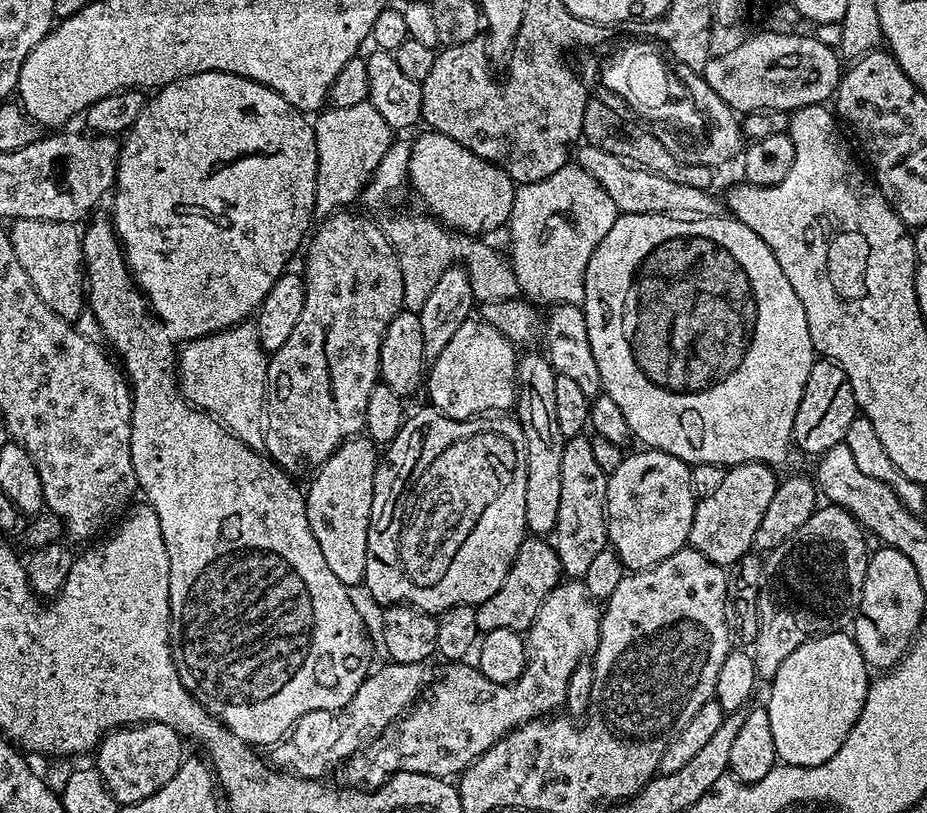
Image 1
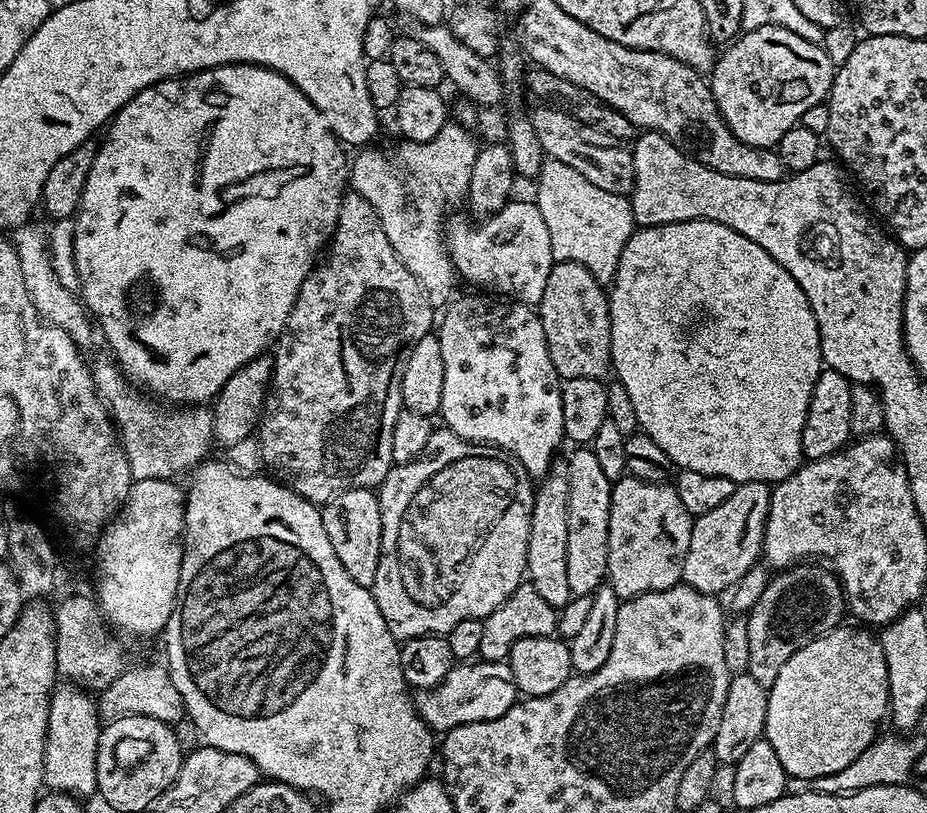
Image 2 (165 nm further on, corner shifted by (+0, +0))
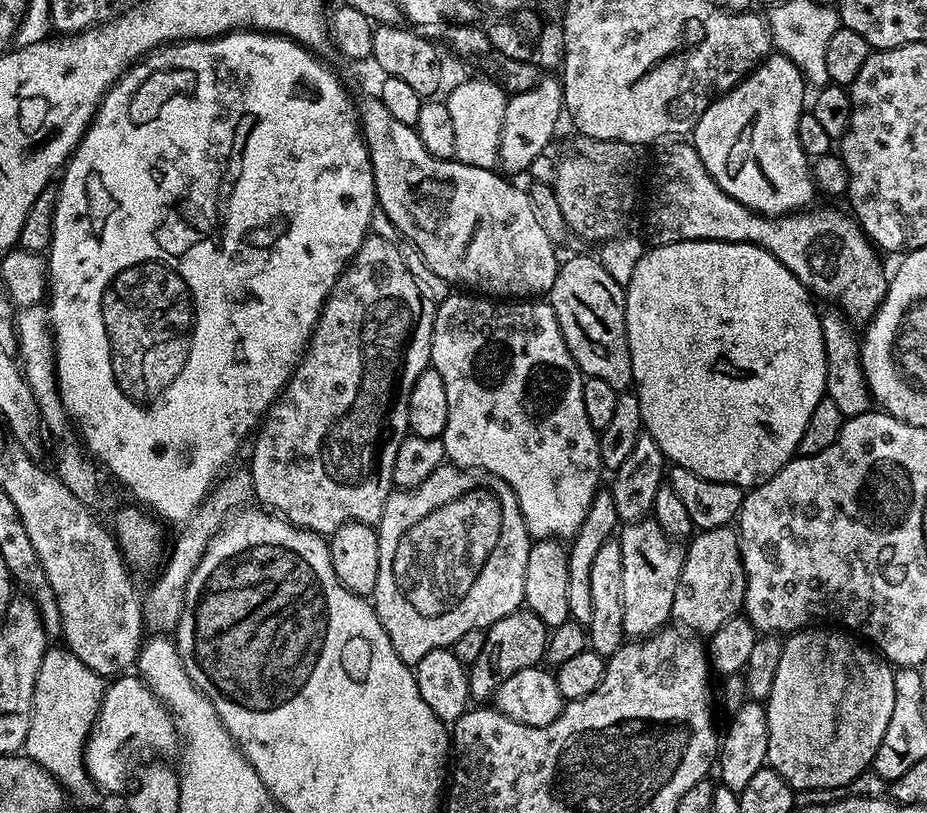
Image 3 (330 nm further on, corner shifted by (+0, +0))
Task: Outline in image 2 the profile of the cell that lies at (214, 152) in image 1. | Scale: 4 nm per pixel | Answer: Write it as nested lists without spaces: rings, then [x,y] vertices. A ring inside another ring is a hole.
[[[223,64],[180,79],[160,80],[152,88],[130,98],[130,102],[112,117],[103,136],[74,217],[74,262],[78,262],[80,279],[78,295],[89,317],[98,322],[99,335],[101,332],[108,343],[107,351],[135,387],[169,400],[172,406],[207,405],[215,401],[222,386],[226,386],[226,378],[242,370],[255,356],[265,355],[284,333],[298,290],[331,241],[338,222],[340,199],[350,180],[350,160],[347,155],[344,157],[345,145],[336,139],[324,115],[294,82],[257,64]]]

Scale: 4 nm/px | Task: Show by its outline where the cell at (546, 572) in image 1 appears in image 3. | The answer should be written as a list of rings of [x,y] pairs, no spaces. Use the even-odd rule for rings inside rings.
[[[527,610],[506,614],[506,618],[488,627],[484,632],[486,646],[482,646],[482,654],[478,654],[476,661],[468,668],[468,685],[472,700],[491,701],[502,682],[506,682],[506,678],[518,674],[518,670],[537,667],[545,659],[549,633],[549,628],[533,612]]]

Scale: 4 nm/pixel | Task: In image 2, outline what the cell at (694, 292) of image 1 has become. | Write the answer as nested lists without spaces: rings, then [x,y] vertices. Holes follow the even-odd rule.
[[[687,220],[673,224],[659,224],[649,228],[637,227],[626,241],[618,258],[614,283],[608,292],[610,310],[611,371],[616,380],[626,386],[630,402],[634,402],[634,414],[639,431],[645,432],[672,459],[680,470],[698,470],[698,474],[718,474],[730,478],[736,484],[762,482],[775,486],[790,478],[802,463],[802,430],[810,406],[810,394],[814,382],[822,371],[820,358],[820,331],[814,318],[814,310],[802,294],[802,286],[758,242],[750,242],[730,226],[713,220]]]

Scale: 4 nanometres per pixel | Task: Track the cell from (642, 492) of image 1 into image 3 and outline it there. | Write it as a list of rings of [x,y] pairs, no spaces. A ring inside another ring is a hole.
[[[645,518],[623,525],[619,533],[622,552],[622,626],[628,638],[652,636],[672,620],[674,594],[684,565],[681,545],[667,536],[655,520]]]

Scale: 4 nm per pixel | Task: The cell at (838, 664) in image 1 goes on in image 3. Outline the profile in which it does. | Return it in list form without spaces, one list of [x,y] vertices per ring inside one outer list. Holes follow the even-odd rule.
[[[808,626],[803,630],[791,633],[783,641],[778,658],[778,670],[774,674],[772,689],[766,701],[768,710],[768,764],[770,767],[796,792],[817,792],[827,788],[847,789],[854,782],[854,778],[858,778],[863,772],[871,769],[872,760],[878,754],[878,746],[882,746],[882,734],[886,734],[886,726],[890,726],[890,714],[894,711],[895,677],[893,665],[877,655],[867,643],[853,638],[847,631],[833,630],[828,626]]]

